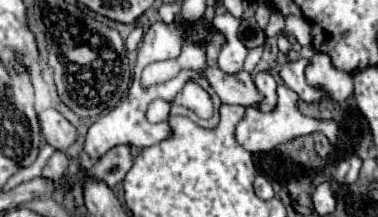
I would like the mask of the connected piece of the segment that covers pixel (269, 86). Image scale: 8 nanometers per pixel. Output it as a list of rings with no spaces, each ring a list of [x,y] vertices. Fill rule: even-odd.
[[[259,72],[255,76],[255,86],[261,92],[263,100],[257,104],[261,112],[271,112],[277,108],[277,82],[269,72]]]

